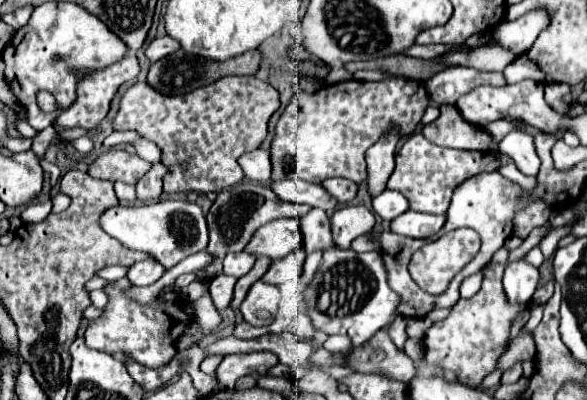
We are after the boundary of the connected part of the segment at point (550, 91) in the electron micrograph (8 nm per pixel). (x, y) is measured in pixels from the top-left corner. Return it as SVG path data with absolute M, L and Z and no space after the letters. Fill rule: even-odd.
M552 83L544 87L544 93L546 93L546 103L560 115L566 115L570 111L570 105L564 101L564 95L570 95L570 85Z

